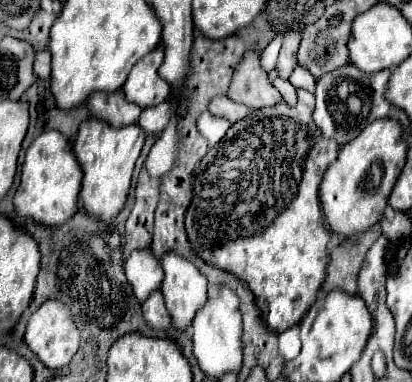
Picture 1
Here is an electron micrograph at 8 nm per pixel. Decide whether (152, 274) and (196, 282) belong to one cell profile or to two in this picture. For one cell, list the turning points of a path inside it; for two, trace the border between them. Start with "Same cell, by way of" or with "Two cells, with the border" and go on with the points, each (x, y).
Two cells, with the border (159, 260), (161, 268), (164, 272), (164, 280), (161, 282), (160, 290)

